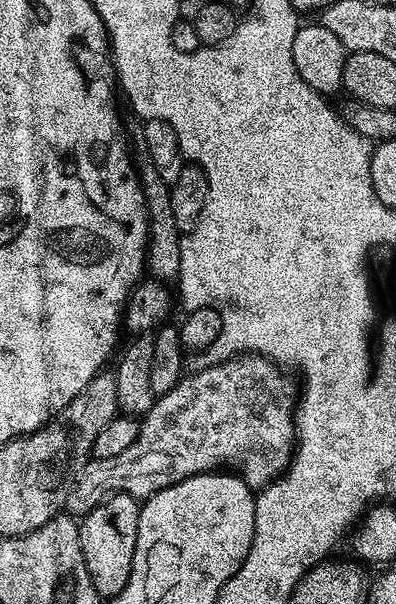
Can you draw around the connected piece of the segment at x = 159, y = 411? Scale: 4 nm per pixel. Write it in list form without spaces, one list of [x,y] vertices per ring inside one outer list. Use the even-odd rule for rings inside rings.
[[[239,354],[230,360],[209,364],[207,368],[198,368],[191,376],[190,373],[183,375],[177,386],[168,390],[168,394],[157,397],[152,410],[141,417],[136,442],[132,442],[128,450],[116,454],[116,458],[111,460],[91,459],[79,471],[71,483],[65,511],[75,518],[81,518],[115,492],[145,498],[184,478],[215,470],[233,470],[251,490],[267,488],[290,467],[290,461],[294,458],[296,384],[285,375],[289,376],[273,360],[253,354]]]

